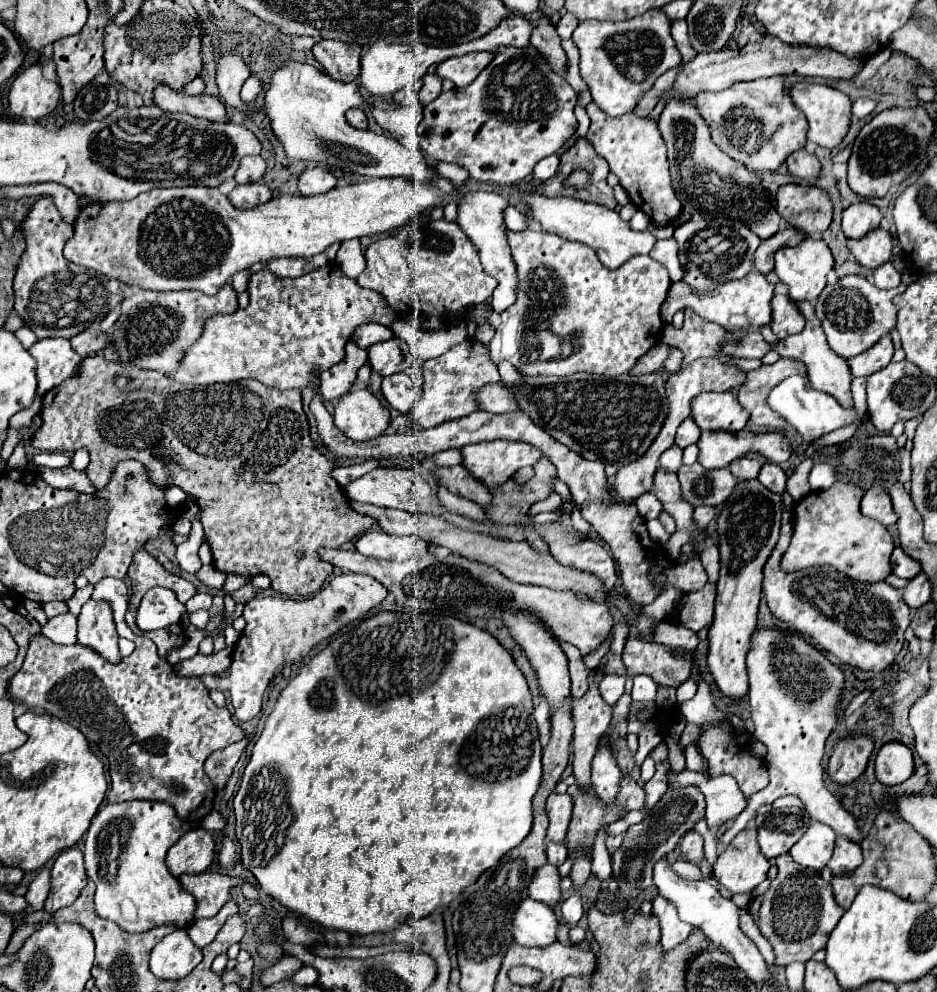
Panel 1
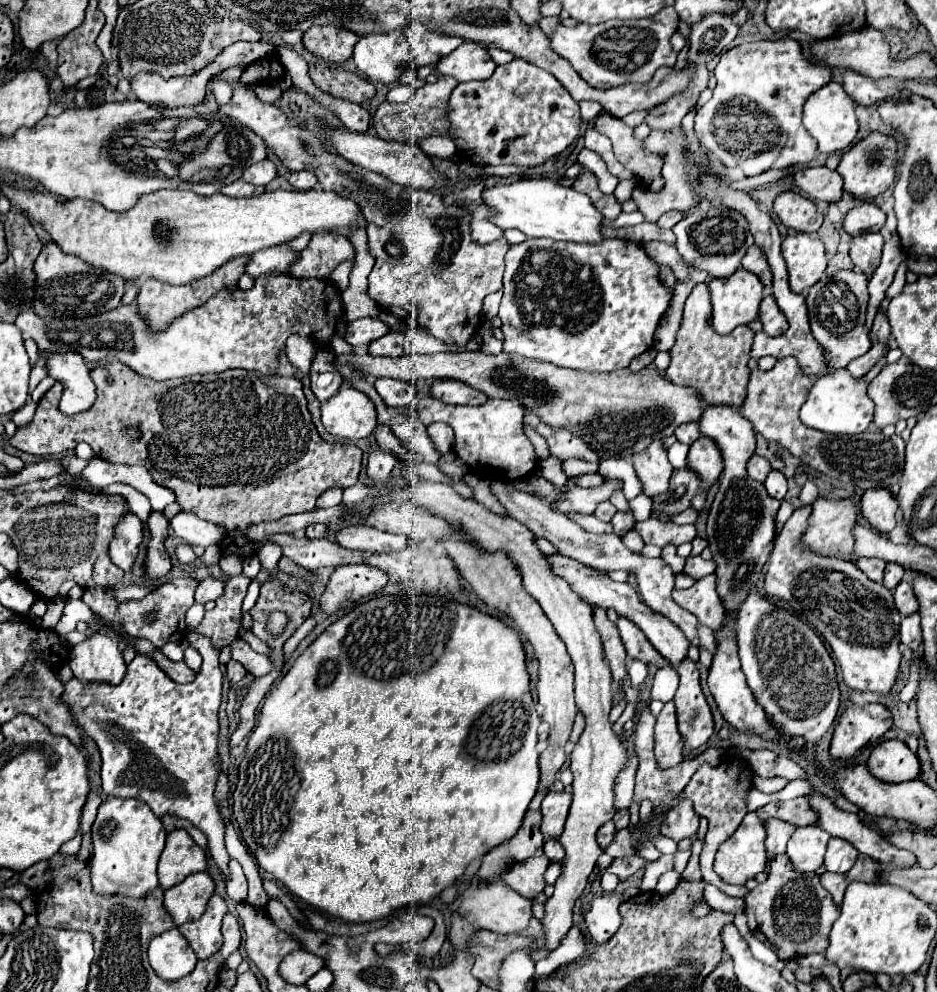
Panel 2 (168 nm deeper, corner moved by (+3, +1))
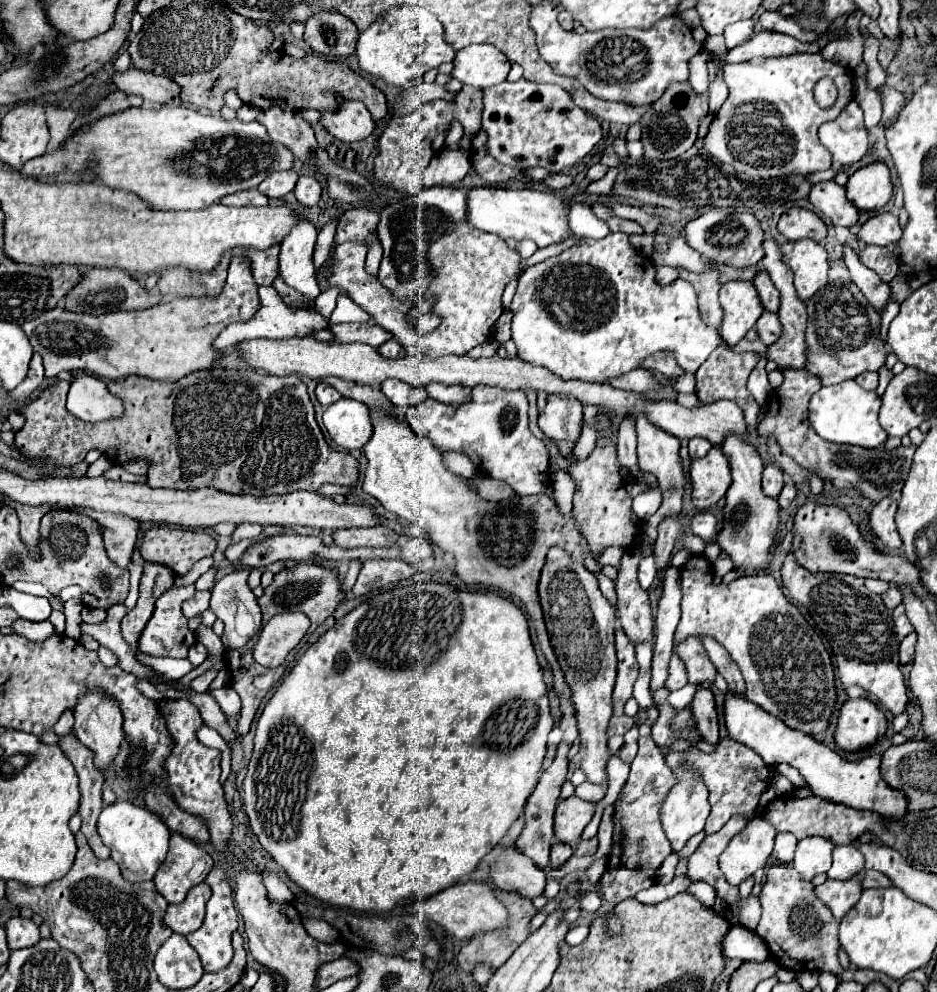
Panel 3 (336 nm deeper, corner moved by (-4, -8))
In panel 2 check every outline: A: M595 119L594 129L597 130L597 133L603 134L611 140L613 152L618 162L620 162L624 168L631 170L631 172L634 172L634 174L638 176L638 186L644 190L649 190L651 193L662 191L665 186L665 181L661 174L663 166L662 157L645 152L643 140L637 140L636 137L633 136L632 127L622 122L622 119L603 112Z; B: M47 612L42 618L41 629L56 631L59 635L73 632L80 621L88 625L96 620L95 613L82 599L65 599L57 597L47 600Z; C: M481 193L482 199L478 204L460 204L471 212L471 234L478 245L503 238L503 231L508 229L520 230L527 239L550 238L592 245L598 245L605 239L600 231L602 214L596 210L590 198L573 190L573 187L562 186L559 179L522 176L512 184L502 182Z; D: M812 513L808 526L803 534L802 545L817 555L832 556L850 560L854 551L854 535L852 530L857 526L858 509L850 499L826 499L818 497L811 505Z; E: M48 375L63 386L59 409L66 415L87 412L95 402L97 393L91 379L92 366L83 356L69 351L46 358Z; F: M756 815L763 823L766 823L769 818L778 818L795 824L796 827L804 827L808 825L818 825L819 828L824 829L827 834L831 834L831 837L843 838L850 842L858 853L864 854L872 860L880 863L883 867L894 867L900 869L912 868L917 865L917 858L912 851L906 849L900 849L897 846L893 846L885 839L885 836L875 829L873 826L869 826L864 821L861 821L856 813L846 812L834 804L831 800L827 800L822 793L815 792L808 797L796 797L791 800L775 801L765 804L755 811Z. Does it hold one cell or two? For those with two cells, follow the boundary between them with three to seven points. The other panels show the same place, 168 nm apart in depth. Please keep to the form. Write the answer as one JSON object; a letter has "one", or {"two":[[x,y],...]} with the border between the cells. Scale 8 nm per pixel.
{"A":"one","B":{"two":[[67,599],[62,613],[53,627],[54,630]]},"C":{"two":[[481,200],[491,211],[488,215],[489,220],[503,230]]},"D":"one","E":"one","F":{"two":[[808,797],[811,807],[817,814],[817,824]]}}

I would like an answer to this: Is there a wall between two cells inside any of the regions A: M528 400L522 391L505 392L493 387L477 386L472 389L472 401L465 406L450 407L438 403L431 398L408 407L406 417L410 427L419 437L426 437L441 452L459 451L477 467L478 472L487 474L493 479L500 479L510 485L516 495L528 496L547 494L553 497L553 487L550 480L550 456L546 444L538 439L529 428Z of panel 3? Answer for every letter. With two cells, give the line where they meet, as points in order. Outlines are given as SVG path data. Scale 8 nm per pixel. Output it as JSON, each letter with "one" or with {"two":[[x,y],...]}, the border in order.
{"A":"one"}

